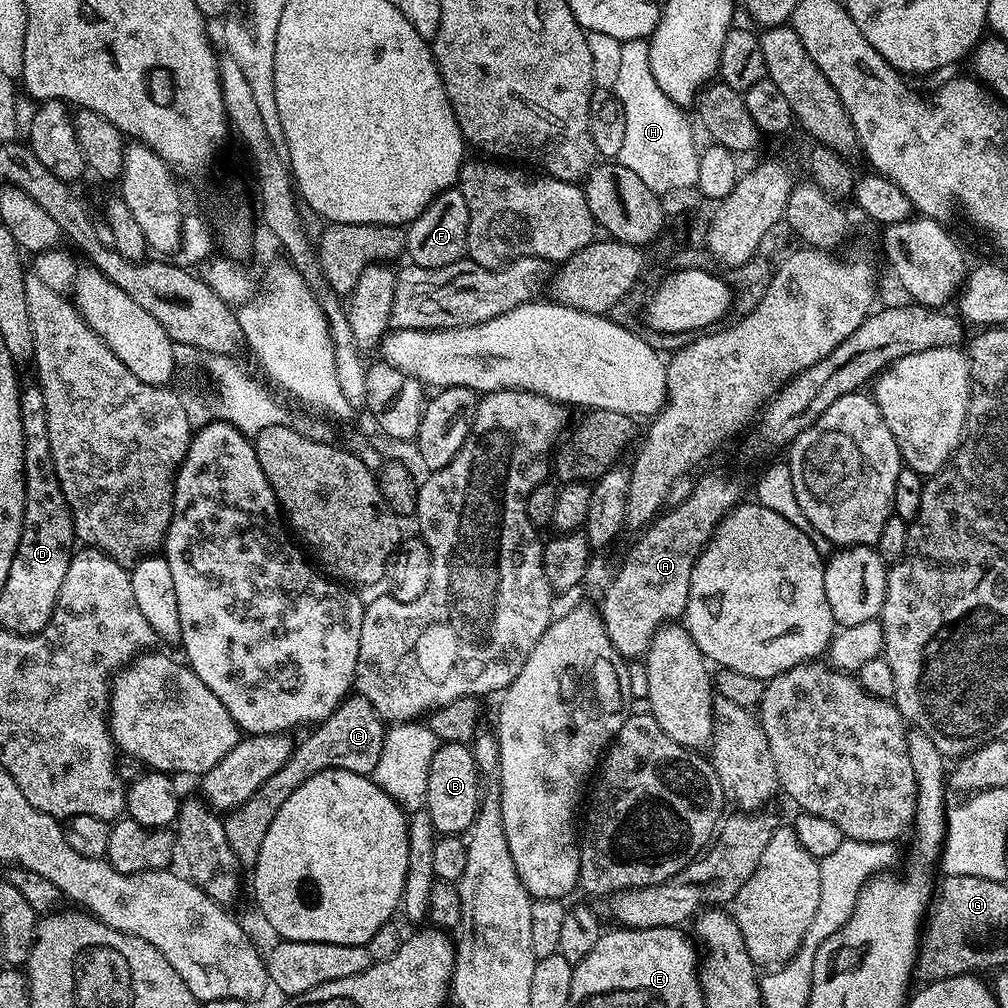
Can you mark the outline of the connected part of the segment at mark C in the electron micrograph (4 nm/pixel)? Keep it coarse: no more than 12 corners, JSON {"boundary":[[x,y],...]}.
{"boundary":[[341,700],[244,804],[223,817],[241,865],[255,865],[286,798],[314,774],[368,776],[385,721]]}

